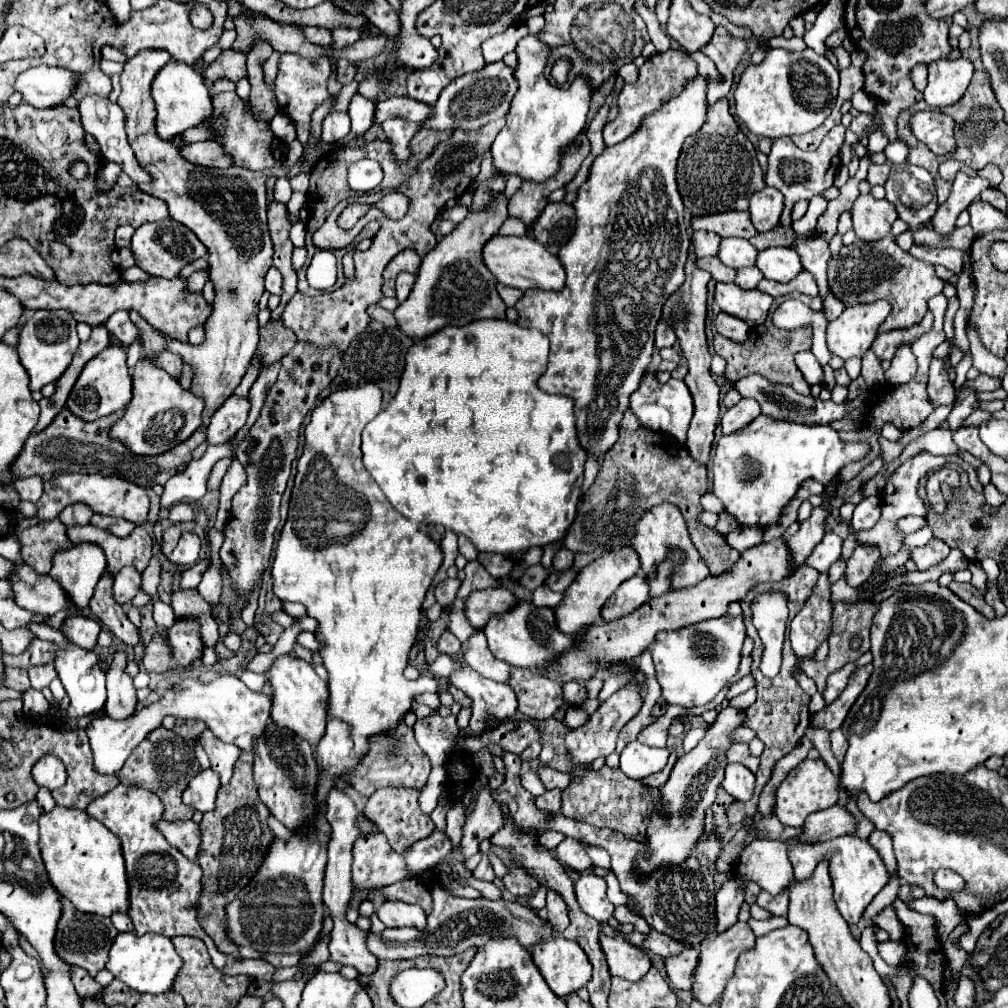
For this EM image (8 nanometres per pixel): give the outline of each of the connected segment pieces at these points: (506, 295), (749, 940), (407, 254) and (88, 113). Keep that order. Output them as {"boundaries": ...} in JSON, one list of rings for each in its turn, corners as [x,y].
{"boundaries":[[[[498,284],[498,290],[500,290],[500,296],[502,296],[502,300],[506,302],[506,306],[514,306],[516,300],[524,294],[522,290],[510,288],[510,286],[504,286],[504,284]]],[[[736,922],[736,926],[728,928],[724,934],[718,934],[712,940],[704,940],[700,944],[700,968],[696,968],[696,986],[692,988],[692,994],[704,1004],[712,1004],[714,1000],[718,1000],[726,988],[726,982],[736,972],[740,954],[752,950],[754,946],[756,946],[756,936],[746,922]]],[[[402,250],[384,270],[384,294],[394,296],[394,280],[400,272],[418,272],[420,256],[416,250]]],[[[86,96],[80,100],[80,116],[82,116],[82,126],[88,134],[92,134],[102,148],[102,154],[110,162],[118,162],[122,170],[132,178],[134,184],[150,184],[150,176],[142,170],[142,166],[136,162],[136,156],[132,154],[132,148],[126,138],[124,130],[124,114],[118,104],[112,104],[108,98],[96,98],[96,96]]]]}

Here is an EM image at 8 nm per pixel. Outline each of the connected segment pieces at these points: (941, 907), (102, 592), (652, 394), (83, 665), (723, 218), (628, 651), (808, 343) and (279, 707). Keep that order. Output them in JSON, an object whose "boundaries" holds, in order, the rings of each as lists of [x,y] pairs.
{"boundaries":[[[[924,896],[920,900],[914,900],[908,904],[910,908],[924,912],[928,916],[934,916],[936,920],[936,938],[944,944],[950,936],[950,932],[966,920],[966,916],[962,914],[962,910],[956,906],[956,902],[952,900],[938,900],[932,896]]],[[[106,572],[96,586],[96,592],[90,600],[90,608],[120,642],[124,642],[126,646],[136,646],[140,642],[138,628],[128,620],[124,608],[112,600],[112,578],[108,578]]],[[[644,374],[640,388],[630,398],[630,408],[646,428],[650,428],[654,432],[672,434],[680,442],[686,440],[686,432],[688,432],[688,426],[692,420],[694,404],[692,404],[692,396],[690,396],[688,386],[682,380],[668,380],[666,384],[658,384],[654,374]]],[[[32,624],[30,630],[40,638],[40,640],[52,640],[60,646],[60,658],[56,658],[54,668],[58,672],[60,682],[64,684],[68,696],[70,696],[70,706],[62,712],[64,718],[82,718],[98,708],[104,706],[106,702],[106,674],[102,672],[98,658],[92,650],[82,650],[78,646],[72,646],[70,642],[64,642],[64,636],[60,636],[58,630],[48,628],[44,624]]],[[[724,212],[724,214],[708,214],[700,218],[692,218],[692,228],[714,232],[722,238],[738,236],[748,240],[758,234],[758,230],[752,226],[748,212]]],[[[774,538],[772,542],[762,542],[758,546],[752,546],[744,550],[740,560],[732,564],[732,568],[726,570],[724,574],[708,576],[696,586],[670,590],[660,598],[652,598],[644,602],[638,610],[630,612],[628,616],[616,618],[612,622],[604,622],[604,624],[598,624],[598,622],[592,624],[586,630],[582,644],[576,650],[572,650],[572,654],[568,654],[564,662],[560,662],[560,670],[552,670],[552,674],[548,676],[556,678],[558,682],[568,682],[576,678],[588,680],[596,672],[608,668],[610,664],[616,664],[622,660],[636,660],[654,642],[654,636],[660,630],[680,630],[684,626],[690,626],[708,618],[724,616],[728,604],[734,600],[742,600],[750,586],[760,582],[778,582],[782,578],[788,578],[792,570],[794,570],[794,562],[792,562],[792,554],[786,540]]],[[[778,298],[778,300],[772,302],[772,308],[768,312],[766,322],[752,328],[746,342],[736,344],[732,340],[726,340],[726,344],[720,344],[720,356],[728,364],[726,366],[726,378],[728,380],[738,380],[738,378],[744,378],[748,374],[762,374],[770,382],[788,384],[800,394],[810,394],[810,386],[808,386],[808,382],[804,382],[804,376],[800,374],[798,366],[794,364],[794,356],[798,352],[810,351],[810,348],[812,348],[812,328],[806,326],[806,328],[796,328],[796,330],[790,330],[790,332],[782,332],[782,330],[774,328],[772,314],[782,304],[782,300],[784,298]]],[[[280,656],[274,660],[272,668],[268,670],[268,680],[274,688],[274,702],[272,702],[272,720],[290,732],[302,736],[308,744],[316,746],[326,730],[326,716],[328,716],[328,684],[318,678],[314,668],[304,660],[292,656]]]]}

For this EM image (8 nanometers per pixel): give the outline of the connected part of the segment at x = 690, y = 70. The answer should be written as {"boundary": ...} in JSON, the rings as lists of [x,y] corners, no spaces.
{"boundary":[[[668,50],[668,52],[658,52],[654,56],[650,56],[640,68],[638,68],[638,80],[632,84],[624,84],[624,88],[618,94],[618,116],[608,122],[608,126],[604,128],[604,144],[606,146],[614,146],[618,142],[622,142],[624,138],[628,138],[642,122],[644,114],[650,114],[652,110],[660,108],[660,102],[670,98],[672,94],[678,94],[684,86],[686,80],[698,76],[696,72],[696,62],[684,54],[682,50]]]}

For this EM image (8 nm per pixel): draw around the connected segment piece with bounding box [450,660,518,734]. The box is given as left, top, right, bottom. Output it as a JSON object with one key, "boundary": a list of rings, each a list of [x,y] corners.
{"boundary":[[[464,660],[462,670],[450,676],[450,682],[460,688],[472,700],[472,720],[470,730],[474,734],[486,732],[488,718],[496,722],[510,722],[512,716],[518,712],[518,700],[514,690],[508,684],[500,684],[480,676],[478,672],[470,670]]]}

